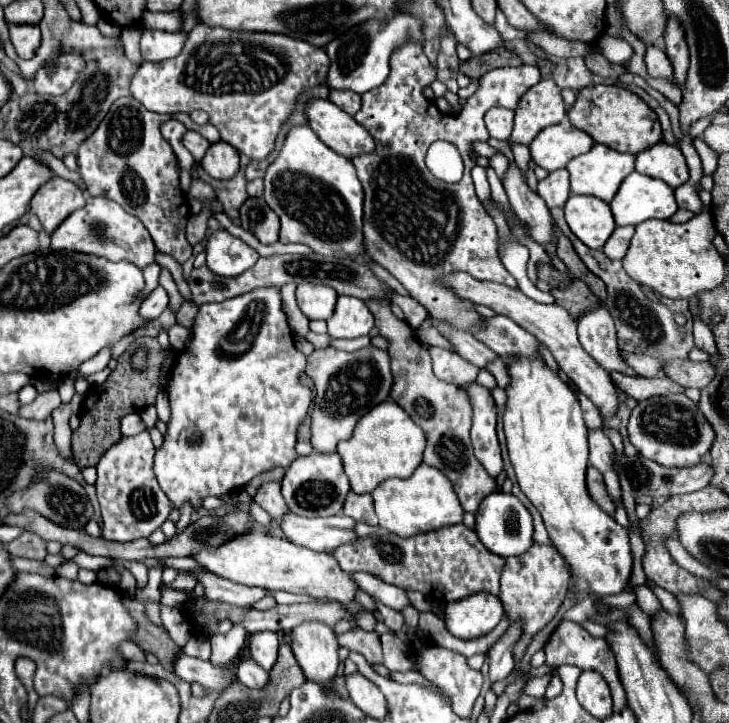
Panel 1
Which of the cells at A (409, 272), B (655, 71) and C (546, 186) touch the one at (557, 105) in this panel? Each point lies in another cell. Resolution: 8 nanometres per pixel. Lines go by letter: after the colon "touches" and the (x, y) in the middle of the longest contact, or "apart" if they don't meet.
A: touches (525, 91)
B: apart
C: apart

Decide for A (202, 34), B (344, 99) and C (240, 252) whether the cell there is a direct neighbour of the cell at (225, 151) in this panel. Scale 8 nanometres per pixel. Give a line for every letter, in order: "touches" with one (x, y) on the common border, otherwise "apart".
A: touches (232, 146)
B: apart
C: apart

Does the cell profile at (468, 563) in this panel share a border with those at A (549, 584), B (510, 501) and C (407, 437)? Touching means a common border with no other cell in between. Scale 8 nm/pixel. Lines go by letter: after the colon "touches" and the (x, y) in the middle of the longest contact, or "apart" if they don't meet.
A: touches (500, 577)
B: touches (487, 547)
C: apart

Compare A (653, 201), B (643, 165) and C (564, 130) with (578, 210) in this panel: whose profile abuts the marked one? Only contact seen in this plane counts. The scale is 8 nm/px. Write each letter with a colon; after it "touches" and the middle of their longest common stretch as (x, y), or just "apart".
A: touches (612, 214)
B: apart
C: apart

